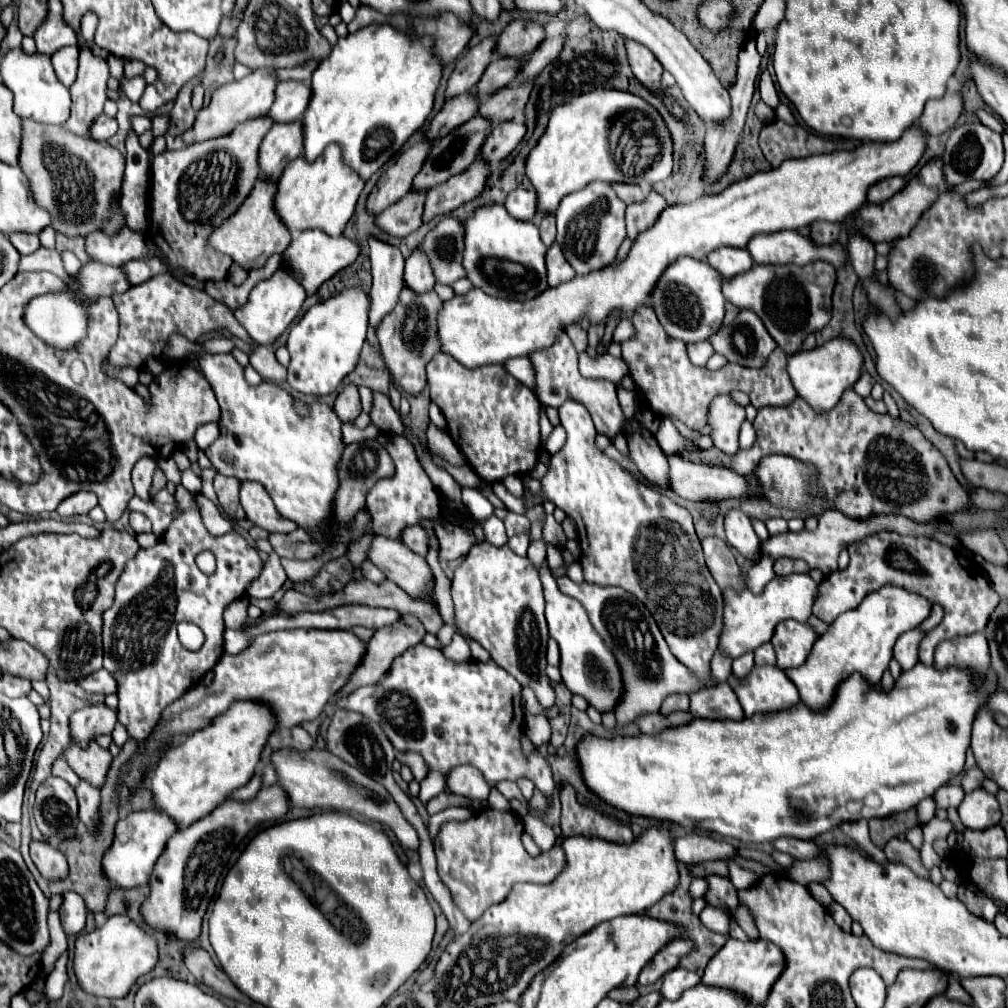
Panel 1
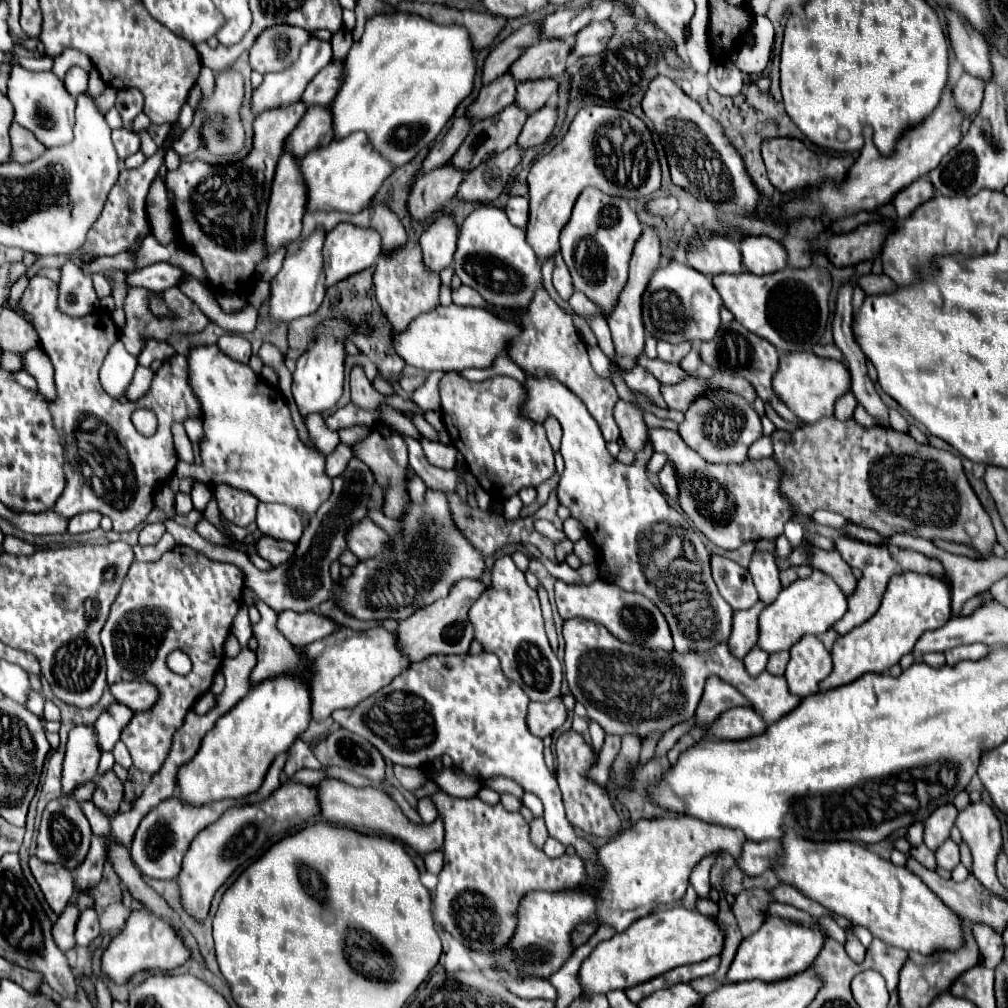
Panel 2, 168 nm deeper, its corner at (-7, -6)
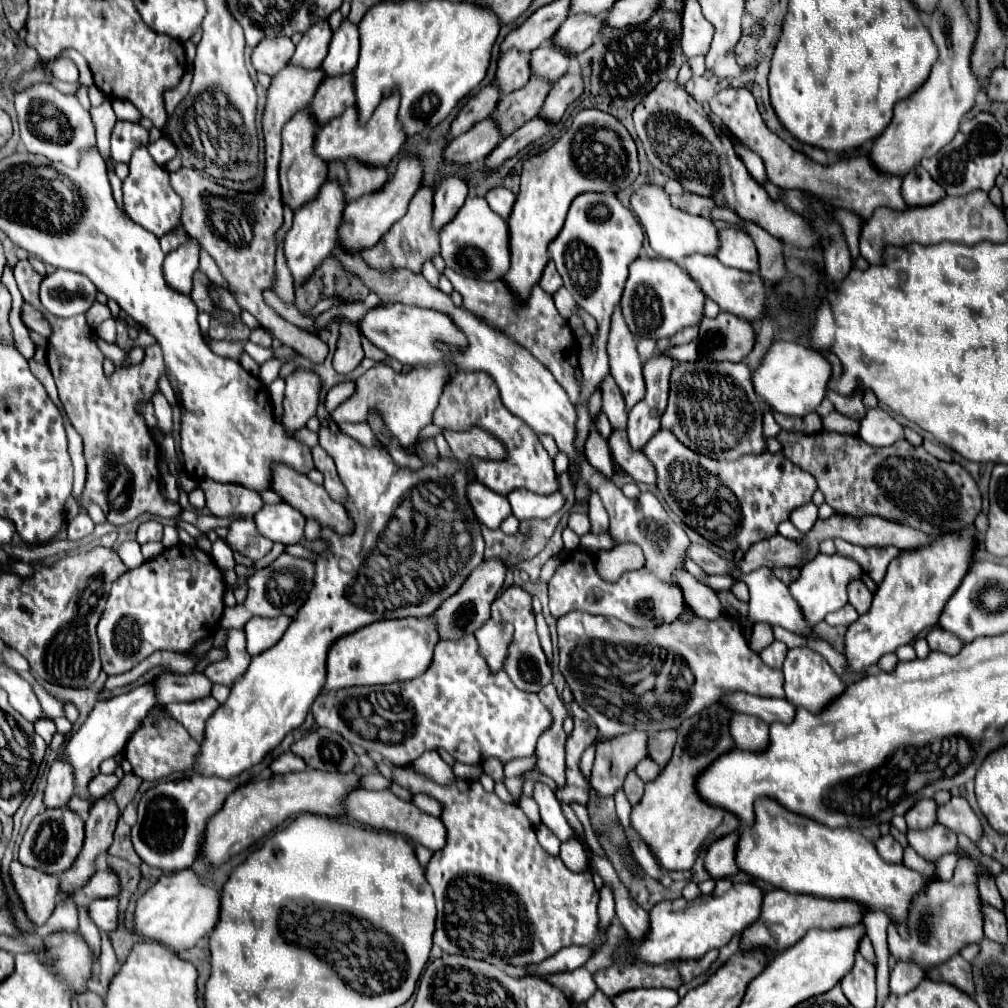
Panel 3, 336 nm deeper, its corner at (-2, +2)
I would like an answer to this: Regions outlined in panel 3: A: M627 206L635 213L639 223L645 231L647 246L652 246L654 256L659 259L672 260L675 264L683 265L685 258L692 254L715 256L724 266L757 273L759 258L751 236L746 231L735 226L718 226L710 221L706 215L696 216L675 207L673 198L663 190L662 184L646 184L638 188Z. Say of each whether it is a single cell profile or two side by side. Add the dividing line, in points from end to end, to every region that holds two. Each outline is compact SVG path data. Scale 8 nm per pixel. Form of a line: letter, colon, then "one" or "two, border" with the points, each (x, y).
A: two, border (719, 226), (717, 229), (719, 245), (715, 255)

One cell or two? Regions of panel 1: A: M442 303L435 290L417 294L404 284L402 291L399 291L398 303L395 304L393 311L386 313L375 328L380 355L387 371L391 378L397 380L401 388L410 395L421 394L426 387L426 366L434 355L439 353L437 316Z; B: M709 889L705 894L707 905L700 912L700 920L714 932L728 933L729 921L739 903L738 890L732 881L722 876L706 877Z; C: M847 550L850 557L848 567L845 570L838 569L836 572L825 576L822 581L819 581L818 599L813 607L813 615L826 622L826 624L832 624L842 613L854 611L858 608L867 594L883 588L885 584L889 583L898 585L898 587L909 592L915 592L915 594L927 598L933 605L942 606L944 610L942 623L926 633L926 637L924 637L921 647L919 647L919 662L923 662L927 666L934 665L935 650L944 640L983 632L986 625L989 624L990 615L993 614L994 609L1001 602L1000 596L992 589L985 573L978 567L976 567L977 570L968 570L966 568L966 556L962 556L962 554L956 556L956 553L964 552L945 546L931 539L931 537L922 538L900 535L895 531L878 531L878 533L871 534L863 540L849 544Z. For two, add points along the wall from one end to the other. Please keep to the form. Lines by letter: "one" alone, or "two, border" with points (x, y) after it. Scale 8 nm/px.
A: one
B: two, border (707, 905), (713, 904), (720, 907), (730, 919)
C: one

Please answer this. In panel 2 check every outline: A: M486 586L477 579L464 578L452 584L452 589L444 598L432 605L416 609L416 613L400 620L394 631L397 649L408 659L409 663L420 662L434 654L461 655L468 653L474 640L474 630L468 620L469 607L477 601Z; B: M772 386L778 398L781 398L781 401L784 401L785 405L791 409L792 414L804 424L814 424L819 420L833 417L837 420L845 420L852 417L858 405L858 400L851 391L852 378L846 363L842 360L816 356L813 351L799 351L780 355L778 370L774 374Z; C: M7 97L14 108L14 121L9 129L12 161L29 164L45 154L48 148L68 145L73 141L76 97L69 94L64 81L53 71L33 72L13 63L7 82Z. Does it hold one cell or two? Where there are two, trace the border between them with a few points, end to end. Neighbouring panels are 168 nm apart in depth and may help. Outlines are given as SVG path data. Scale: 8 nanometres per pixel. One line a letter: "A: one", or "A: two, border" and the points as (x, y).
A: one
B: two, border (850, 391), (844, 393), (835, 402), (835, 416)
C: two, border (13, 121), (23, 125), (47, 149)

